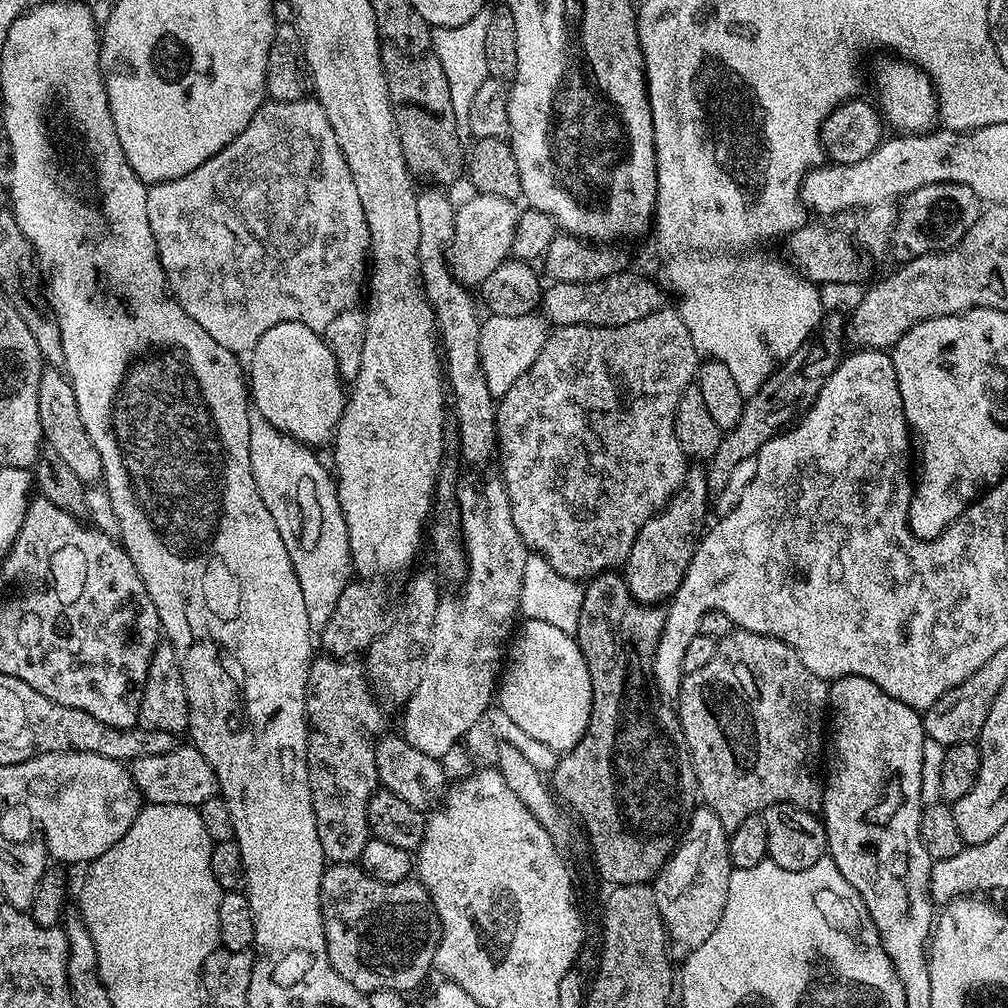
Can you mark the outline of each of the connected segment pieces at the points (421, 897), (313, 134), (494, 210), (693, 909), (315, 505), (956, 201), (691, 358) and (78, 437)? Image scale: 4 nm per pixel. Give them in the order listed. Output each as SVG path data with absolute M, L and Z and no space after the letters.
M329 863L320 879L320 914L328 918L334 913L334 922L325 921L324 937L326 942L332 940L332 952L328 960L350 986L359 992L369 994L376 991L394 990L409 994L431 973L436 958L436 947L440 945L440 919L436 907L432 904L430 894L419 879L409 878L396 884L383 884L376 880L355 863Z
M305 98L294 102L286 102L285 104L265 102L254 114L254 118L250 118L250 126L246 126L246 130L242 130L242 134L238 134L238 138L234 138L234 142L230 142L230 146L226 146L221 152L214 154L214 158L202 162L202 166L198 166L198 170L190 170L190 174L186 174L177 180L168 180L164 184L151 185L146 198L146 218L150 218L150 230L154 234L154 242L160 255L160 265L164 271L164 278L171 295L182 306L182 310L186 310L186 314L190 314L190 318L194 318L194 322L198 322L198 326L202 326L202 330L206 330L206 334L210 334L210 338L214 338L214 342L218 342L218 346L226 346L226 350L231 352L237 354L251 353L253 346L258 342L258 338L262 338L262 334L266 334L266 330L270 330L270 326L278 326L282 322L302 322L306 326L310 326L310 330L323 333L324 328L330 326L330 322L334 322L334 318L338 318L338 314L342 314L347 308L353 307L357 303L355 300L360 296L360 279L363 276L365 279L366 261L370 256L366 214L362 214L362 202L358 198L358 186L354 186L354 178L350 174L350 166L346 166L346 158L338 146L338 138L334 138L330 118L326 118L326 110L320 104L320 101L315 98Z
M472 194L472 197L456 208L456 221L454 222L454 238L450 249L450 267L455 279L465 286L479 286L498 270L498 266L509 259L514 242L514 226L518 215L517 205L506 198L498 198L498 194Z
M700 806L688 817L686 831L679 841L678 847L665 862L660 873L656 875L651 890L656 895L656 911L659 920L664 923L667 935L676 940L692 940L693 945L701 944L718 926L718 922L724 919L724 907L726 906L726 890L730 886L730 874L732 863L728 857L729 833L724 831L722 822L712 813L707 806Z
M259 411L251 413L252 477L262 502L266 502L266 510L270 510L278 526L278 534L282 534L282 542L286 542L298 586L302 586L302 599L306 601L306 618L310 618L312 629L321 630L334 614L343 588L350 583L354 561L348 545L348 523L336 495L333 473L320 465L312 451L283 428L274 427Z
M931 184L912 191L903 197L899 207L893 245L905 248L909 257L928 256L931 252L944 252L952 248L974 226L982 211L982 202L965 184Z
M661 306L656 312L650 313L646 318L642 318L638 322L630 322L626 326L618 326L617 328L591 328L588 324L575 324L574 326L566 326L565 328L557 327L556 333L549 335L545 344L542 346L541 353L538 354L537 360L533 365L512 386L510 390L506 391L504 396L499 397L496 405L496 436L497 436L497 451L498 462L500 460L504 474L508 482L504 484L508 494L508 500L511 502L511 518L515 524L515 528L519 532L519 536L523 538L523 542L527 547L547 558L550 562L550 566L554 567L554 570L558 571L558 574L562 574L563 577L568 577L574 581L581 581L587 578L591 578L595 575L599 575L604 571L611 571L621 567L623 563L628 559L629 552L633 548L633 539L637 537L637 532L644 525L649 518L659 512L665 507L669 500L675 495L677 489L684 484L684 480L688 474L690 462L681 448L681 444L678 442L676 432L676 412L678 402L681 400L681 396L684 393L684 389L689 387L697 379L698 376L698 350L694 346L692 341L692 335L690 330L686 330L686 322L680 317L679 311L668 309L668 306Z
M48 366L41 374L38 388L38 414L47 447L56 452L58 458L62 458L62 462L66 462L70 470L74 470L74 474L78 474L84 485L92 486L103 481L102 458L98 458L98 450L94 450L94 442L90 442L90 434L82 424L82 414L78 412L78 398L74 398L72 381L61 369Z

